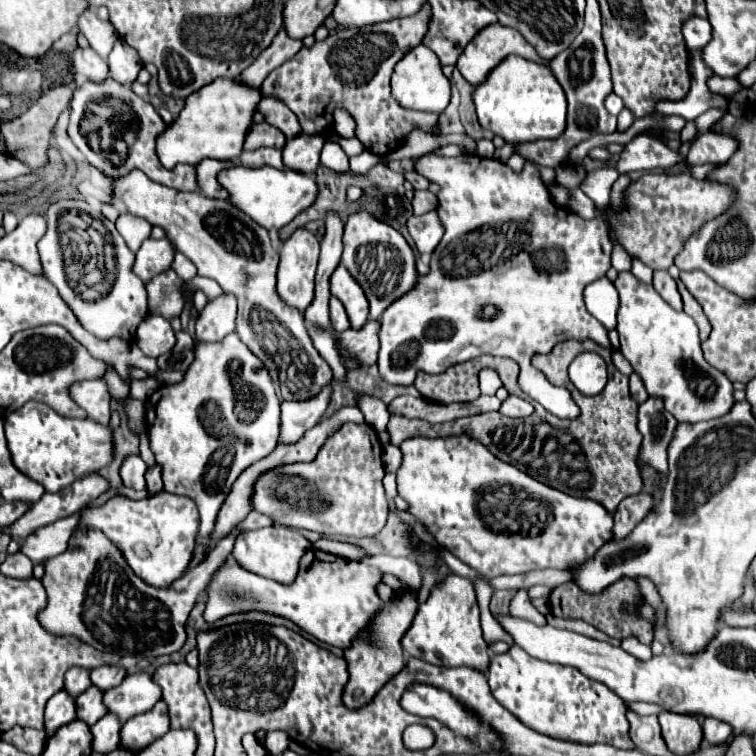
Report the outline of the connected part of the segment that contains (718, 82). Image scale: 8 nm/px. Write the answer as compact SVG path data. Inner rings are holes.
M711 75L707 79L707 87L713 93L725 95L725 97L731 97L731 95L735 95L735 93L739 93L743 89L743 85L737 79L725 79L725 77L719 77L719 75Z

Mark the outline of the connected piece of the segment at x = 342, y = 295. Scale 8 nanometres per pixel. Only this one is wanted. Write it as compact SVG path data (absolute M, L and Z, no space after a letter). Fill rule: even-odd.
M339 265L331 275L331 295L335 295L347 309L353 329L359 329L367 323L369 317L367 297L359 283L349 275L349 271L343 265Z

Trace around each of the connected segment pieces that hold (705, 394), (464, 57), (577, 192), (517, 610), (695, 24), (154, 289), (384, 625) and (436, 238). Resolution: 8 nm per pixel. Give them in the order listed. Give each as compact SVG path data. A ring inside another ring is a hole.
M629 271L619 273L613 285L619 291L621 301L617 313L617 333L621 341L619 349L631 363L633 371L643 379L647 393L661 395L665 399L665 409L679 423L697 423L725 415L733 403L733 387L721 371L705 361L695 321L687 313L675 311L663 301L653 285L639 281ZM687 369L693 369L697 379L687 377Z
M491 23L487 27L483 27L471 41L469 45L465 47L465 51L459 55L457 59L457 69L461 71L461 75L475 87L479 83L483 83L483 79L489 75L489 71L499 65L507 55L519 55L519 57L525 57L525 59L531 59L531 61L541 61L535 47L515 29L511 27L503 27L501 23Z
M573 189L573 195L571 195L571 201L569 201L569 209L575 211L577 215L585 217L585 219L593 219L597 215L597 209L595 209L595 203L581 191L581 189Z
M521 589L515 593L515 597L511 599L511 605L509 605L509 611L511 615L515 617L521 617L521 619L531 619L533 623L547 623L545 617L533 607L533 603L529 601L527 593Z
M689 19L683 25L683 37L687 39L687 47L693 49L703 49L711 39L713 39L713 27L707 19Z
M169 269L145 285L153 315L163 315L165 319L171 319L183 311L183 297L179 291L181 283L183 281L175 275L175 271Z
M405 593L405 595L399 595L397 601L385 603L383 611L373 619L369 633L363 639L357 639L353 643L353 647L349 647L345 651L347 673L349 673L349 681L347 681L345 691L343 691L345 707L361 709L363 705L371 703L373 697L377 695L377 691L403 669L405 661L403 661L401 637L407 631L407 627L411 625L415 611L417 611L415 593Z
M436 210L429 211L425 215L413 215L407 221L407 227L409 235L413 237L421 253L431 253L443 237L443 225L437 217Z

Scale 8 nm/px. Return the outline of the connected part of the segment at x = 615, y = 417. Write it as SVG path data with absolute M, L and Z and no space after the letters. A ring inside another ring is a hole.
M567 339L557 343L549 353L537 353L531 359L533 367L537 367L553 385L567 387L573 393L575 403L581 409L581 417L557 423L557 425L523 425L525 419L509 419L499 411L479 413L473 417L457 419L453 423L453 431L425 431L425 427L409 427L409 419L391 417L387 431L391 435L393 445L401 445L401 441L411 437L449 437L449 435L469 435L483 443L495 457L517 467L519 471L535 477L541 483L547 483L567 495L595 499L607 507L607 511L617 509L619 501L631 495L637 495L643 489L643 481L637 469L637 453L641 435L637 429L637 401L631 397L629 379L623 379L611 361L611 349L603 349L595 341L575 341ZM583 351L599 353L609 369L611 383L595 395L587 397L579 393L567 377L569 363ZM547 441L553 441L553 451L547 449Z

